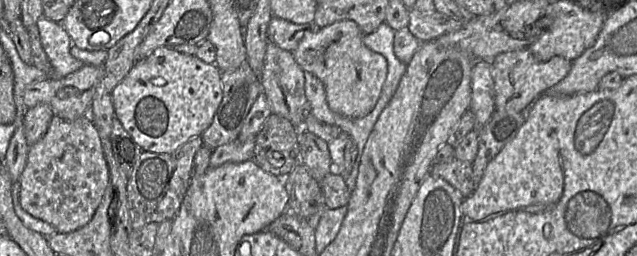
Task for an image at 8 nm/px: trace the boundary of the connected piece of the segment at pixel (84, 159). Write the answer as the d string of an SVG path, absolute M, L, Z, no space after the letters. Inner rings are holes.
M53 116L44 136L29 147L26 166L17 181L20 184L19 200L22 208L33 217L51 224L57 232L70 233L88 224L107 187L111 185L101 139L90 116L75 120Z

